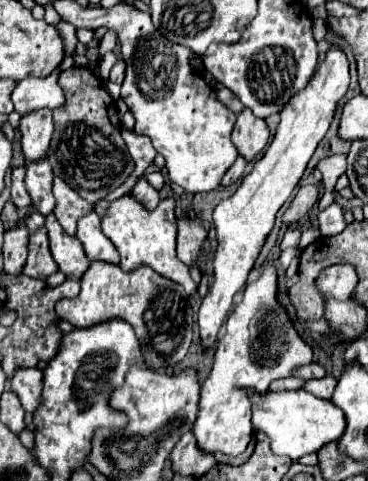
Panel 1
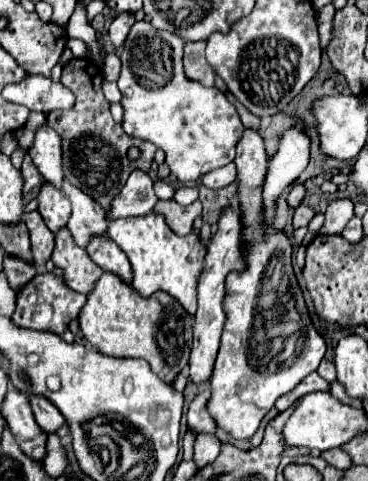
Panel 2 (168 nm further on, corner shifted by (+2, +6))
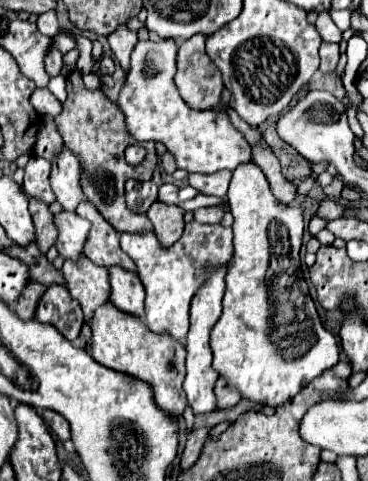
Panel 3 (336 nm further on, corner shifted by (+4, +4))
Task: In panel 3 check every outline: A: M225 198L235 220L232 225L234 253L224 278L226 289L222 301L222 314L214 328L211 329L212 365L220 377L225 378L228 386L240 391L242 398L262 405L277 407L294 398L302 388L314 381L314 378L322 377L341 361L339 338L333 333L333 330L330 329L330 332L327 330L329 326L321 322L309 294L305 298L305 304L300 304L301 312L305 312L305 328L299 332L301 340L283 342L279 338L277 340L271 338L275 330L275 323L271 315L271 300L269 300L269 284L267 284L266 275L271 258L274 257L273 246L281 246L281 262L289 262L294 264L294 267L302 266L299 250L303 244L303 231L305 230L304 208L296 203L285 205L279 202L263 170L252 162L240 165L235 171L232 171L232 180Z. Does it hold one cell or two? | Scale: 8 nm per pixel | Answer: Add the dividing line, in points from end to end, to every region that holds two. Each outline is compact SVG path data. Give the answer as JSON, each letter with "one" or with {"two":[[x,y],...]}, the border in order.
{"A":"one"}

